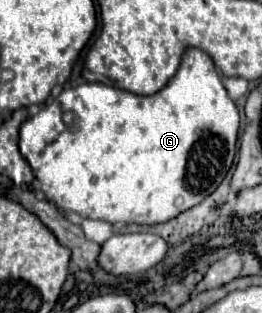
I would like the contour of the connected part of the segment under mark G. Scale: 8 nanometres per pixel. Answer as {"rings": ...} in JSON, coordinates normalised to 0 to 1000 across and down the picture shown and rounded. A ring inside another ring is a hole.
{"rings":[[[718,150],[695,176],[687,214],[672,227],[672,240],[649,252],[649,265],[634,265],[626,284],[611,284],[588,304],[542,310],[542,304],[511,304],[496,291],[450,284],[450,278],[420,278],[397,265],[321,265],[298,278],[267,278],[267,284],[237,284],[237,297],[214,310],[221,348],[198,355],[191,329],[160,335],[160,348],[130,367],[107,374],[84,406],[76,406],[76,489],[99,502],[99,514],[115,521],[122,546],[137,553],[137,572],[160,585],[160,610],[168,623],[214,649],[229,668],[244,674],[275,674],[298,681],[305,693],[336,693],[336,700],[382,700],[382,706],[412,706],[412,712],[534,712],[534,719],[573,719],[573,712],[626,712],[656,693],[672,693],[679,681],[756,655],[763,642],[779,642],[802,617],[824,610],[824,597],[840,591],[840,578],[855,572],[855,559],[870,553],[885,514],[893,514],[893,489],[901,489],[901,444],[908,444],[908,412],[916,412],[916,361],[893,335],[893,323],[870,310],[863,278],[847,272],[847,252],[824,227],[817,195],[748,150]],[[244,361],[275,361],[282,367],[282,393],[252,399],[237,367]]]}

